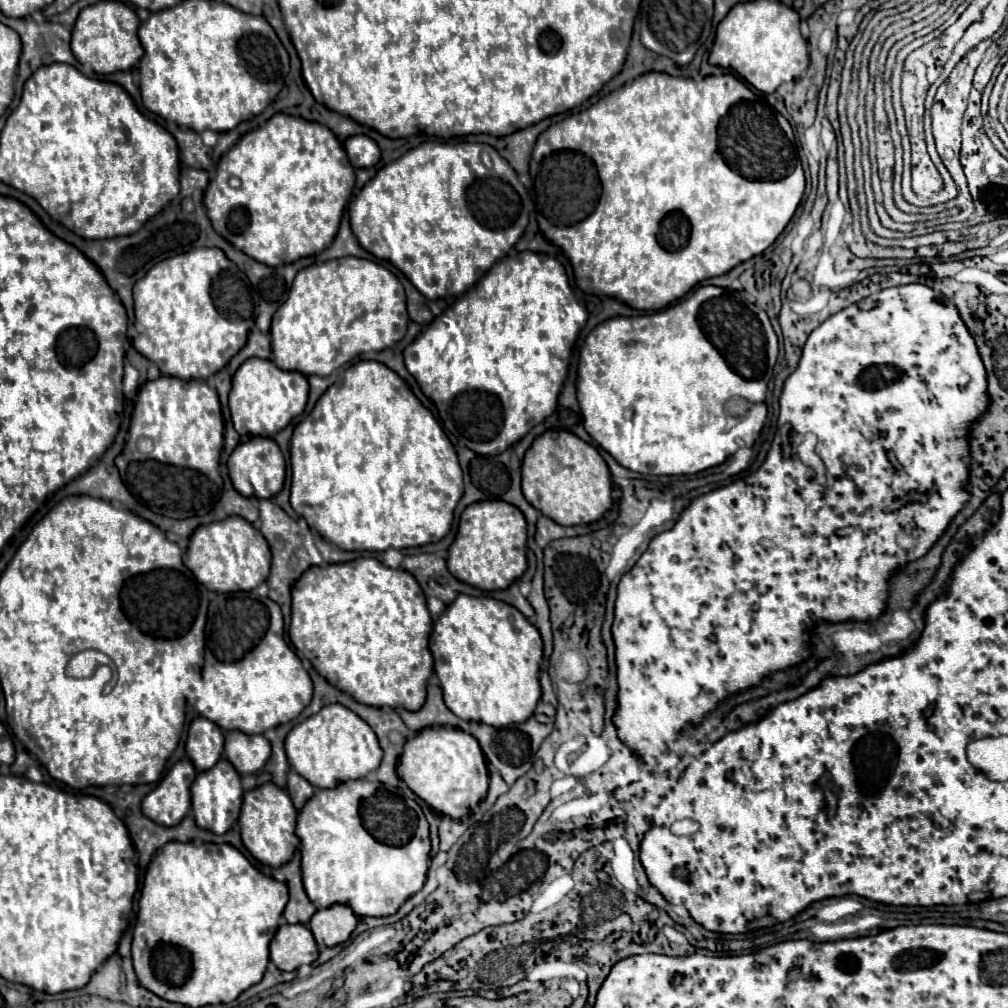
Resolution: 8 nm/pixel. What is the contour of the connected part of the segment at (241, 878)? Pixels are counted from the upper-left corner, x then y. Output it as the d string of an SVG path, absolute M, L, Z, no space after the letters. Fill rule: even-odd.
M169 841L163 849L159 849L159 853L155 853L153 861L149 863L149 869L147 869L145 881L143 881L143 889L141 889L135 937L133 937L133 947L131 947L131 951L133 951L133 965L135 965L135 973L139 977L139 983L145 989L149 989L151 993L159 995L161 999L183 1003L183 1005L189 1005L189 1007L203 1007L203 1005L235 1001L245 989L249 989L251 985L261 981L261 977L263 977L263 973L267 969L267 963L269 963L269 941L273 939L273 935L275 935L275 931L279 927L279 917L281 917L287 901L289 901L287 885L277 881L277 879L273 879L273 877L263 875L233 845L229 845L229 843L223 843L223 845L217 845L217 843L193 845L193 843Z

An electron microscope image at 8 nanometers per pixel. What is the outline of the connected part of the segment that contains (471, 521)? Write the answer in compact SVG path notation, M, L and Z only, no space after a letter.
M477 501L461 513L455 541L447 553L449 571L463 583L477 589L505 589L517 581L527 569L525 557L527 525L523 513L507 501Z

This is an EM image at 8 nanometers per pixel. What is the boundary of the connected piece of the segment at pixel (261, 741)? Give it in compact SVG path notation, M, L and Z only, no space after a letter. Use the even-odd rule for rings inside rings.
M243 731L225 733L225 757L239 769L241 775L259 771L271 755L271 745L265 735L247 735Z

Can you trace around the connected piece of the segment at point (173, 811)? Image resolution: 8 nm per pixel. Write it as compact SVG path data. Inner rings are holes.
M181 759L181 761L187 761L187 765L185 763L175 763L167 771L167 775L161 779L161 783L143 799L143 813L147 817L151 817L151 821L155 821L159 825L167 825L167 827L177 825L185 817L189 807L191 807L189 789L191 789L191 783L193 783L197 771L195 771L195 767L193 767L193 763L189 759Z

